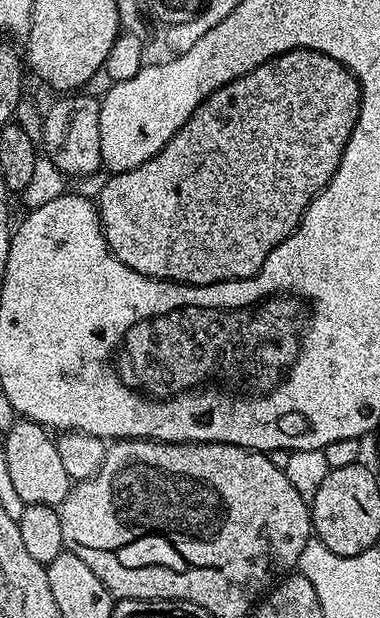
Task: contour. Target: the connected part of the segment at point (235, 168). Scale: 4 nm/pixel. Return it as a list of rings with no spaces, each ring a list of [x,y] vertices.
[[[295,48],[262,62],[262,66],[211,92],[200,103],[198,110],[190,114],[182,130],[178,130],[175,141],[167,144],[159,152],[154,166],[135,168],[108,176],[108,181],[98,197],[100,225],[108,248],[116,255],[118,262],[130,266],[130,270],[155,280],[170,280],[174,284],[217,284],[223,280],[245,280],[258,274],[266,258],[270,258],[270,250],[274,250],[274,246],[282,243],[300,225],[300,218],[312,204],[312,200],[334,178],[359,113],[360,84],[354,73],[337,62],[334,56],[327,56],[309,48]]]

